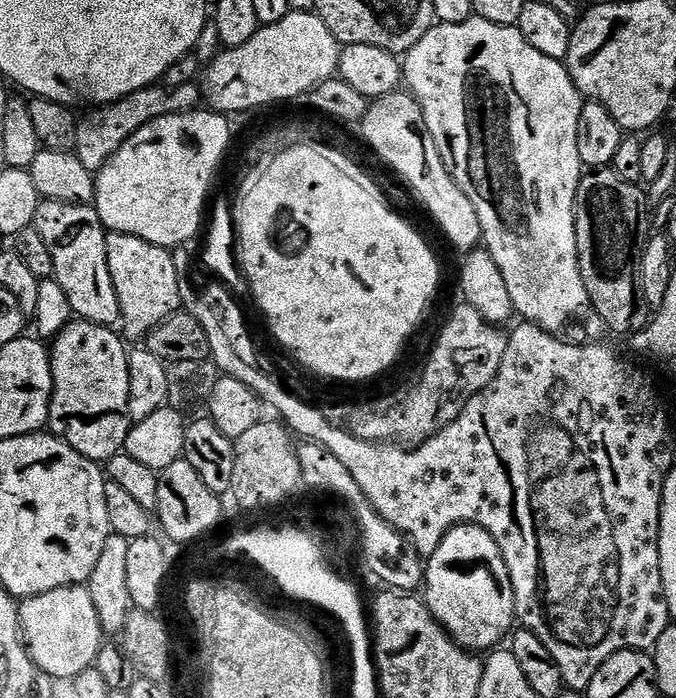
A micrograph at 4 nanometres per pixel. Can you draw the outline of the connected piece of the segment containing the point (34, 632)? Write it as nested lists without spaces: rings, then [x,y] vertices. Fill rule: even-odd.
[[[73,586],[50,590],[46,594],[27,597],[19,605],[20,634],[30,658],[53,681],[72,682],[76,676],[95,665],[106,634],[98,616],[98,606],[90,598],[87,587]]]

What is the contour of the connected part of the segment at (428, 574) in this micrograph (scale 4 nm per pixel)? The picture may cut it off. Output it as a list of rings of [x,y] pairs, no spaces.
[[[460,524],[456,528],[451,528],[446,534],[446,538],[442,540],[442,546],[438,546],[438,550],[426,560],[426,571],[424,573],[424,584],[428,588],[428,596],[426,595],[426,603],[428,609],[444,629],[448,631],[448,635],[452,637],[456,643],[469,650],[481,650],[480,648],[488,648],[492,650],[497,647],[496,644],[500,639],[507,637],[513,631],[514,625],[517,623],[516,618],[516,595],[514,594],[514,586],[510,582],[510,570],[506,570],[506,562],[502,558],[502,550],[498,546],[498,542],[494,542],[494,538],[482,526],[477,524]]]

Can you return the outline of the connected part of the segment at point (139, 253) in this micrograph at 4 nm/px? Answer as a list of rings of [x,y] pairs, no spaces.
[[[108,232],[106,236],[106,254],[110,266],[110,278],[114,278],[114,290],[118,290],[118,306],[120,307],[120,320],[124,324],[123,335],[129,341],[140,342],[152,333],[160,321],[168,316],[173,316],[181,311],[182,305],[178,294],[178,282],[180,281],[180,270],[178,260],[167,248],[159,248],[142,238],[134,238],[134,234],[118,234]]]

